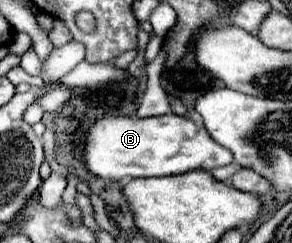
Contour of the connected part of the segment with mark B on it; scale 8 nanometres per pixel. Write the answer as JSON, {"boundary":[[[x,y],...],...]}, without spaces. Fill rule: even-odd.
{"boundary":[[[176,114],[152,118],[106,116],[90,124],[90,128],[84,132],[84,138],[84,162],[88,170],[106,180],[122,180],[126,176],[172,176],[196,168],[214,170],[232,162],[230,150],[214,142],[204,126]]]}

